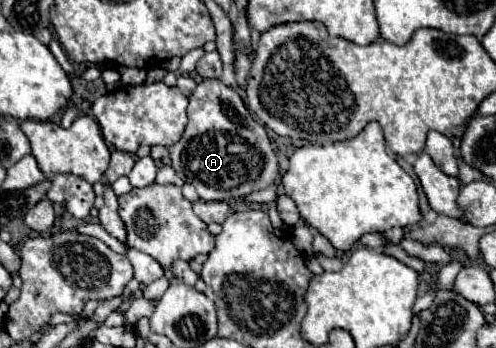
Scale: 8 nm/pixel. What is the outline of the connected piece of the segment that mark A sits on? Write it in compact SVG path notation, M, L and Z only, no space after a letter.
M203 79L189 95L187 129L169 149L175 173L191 183L203 201L229 201L261 191L279 177L279 163L271 139L243 105L241 95L219 79Z

